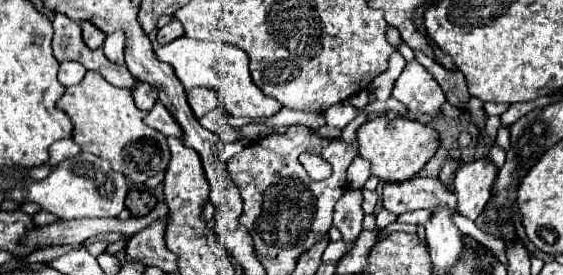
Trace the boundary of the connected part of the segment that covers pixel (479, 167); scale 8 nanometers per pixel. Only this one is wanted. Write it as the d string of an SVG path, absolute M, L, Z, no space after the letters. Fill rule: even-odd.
M487 157L457 169L453 185L457 193L457 213L473 221L477 219L491 197L491 185L497 177L497 171L497 165Z

